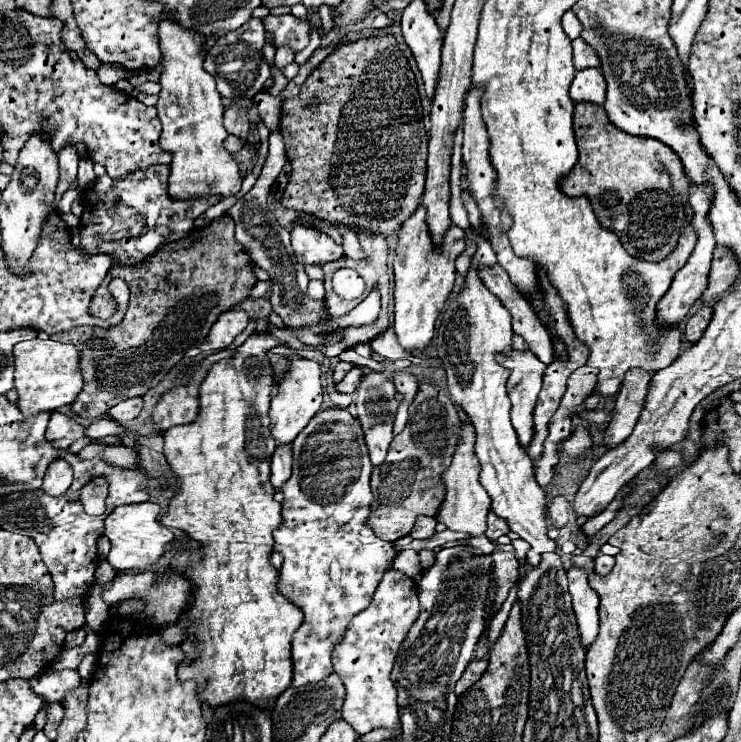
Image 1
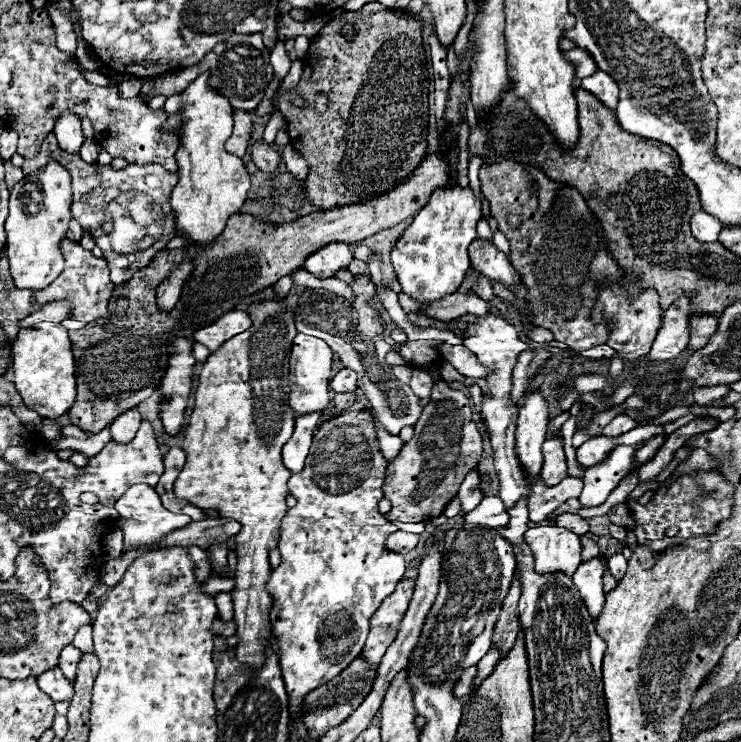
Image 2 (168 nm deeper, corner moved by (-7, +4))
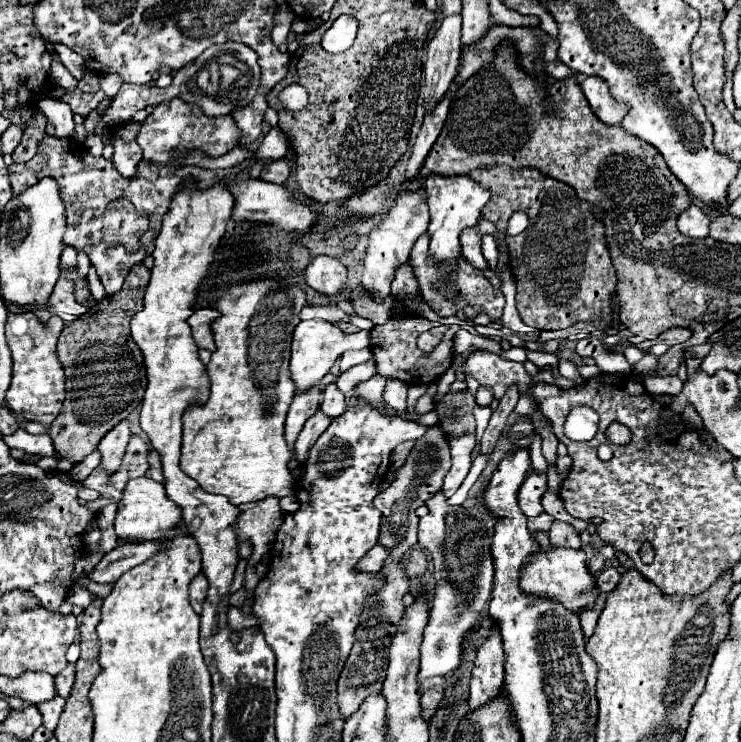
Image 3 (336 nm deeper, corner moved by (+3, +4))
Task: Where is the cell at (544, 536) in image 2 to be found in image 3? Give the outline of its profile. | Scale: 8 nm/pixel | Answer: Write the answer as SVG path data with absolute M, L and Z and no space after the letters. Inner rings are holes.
M550 548L546 554L544 552L536 552L536 554L532 554L532 562L522 566L522 572L524 574L522 574L522 580L520 580L520 588L528 596L560 602L572 614L580 614L582 610L590 610L596 604L596 598L598 598L596 580L588 572L586 554L582 550Z

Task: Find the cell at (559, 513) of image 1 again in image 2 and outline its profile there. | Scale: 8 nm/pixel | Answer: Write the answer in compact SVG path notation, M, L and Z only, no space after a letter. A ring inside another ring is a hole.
M570 512L560 514L560 516L556 518L556 524L558 524L558 526L562 526L562 528L572 530L572 532L574 532L574 534L578 534L578 536L584 536L584 534L590 530L588 522L586 522L582 516L578 516L578 514L570 514Z

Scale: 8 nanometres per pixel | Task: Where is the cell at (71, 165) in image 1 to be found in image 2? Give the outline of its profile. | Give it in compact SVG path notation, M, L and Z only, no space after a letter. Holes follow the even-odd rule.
M64 112L54 126L54 134L58 138L58 144L64 152L68 154L78 154L80 146L84 142L82 128L80 128L80 118L74 116L72 112Z

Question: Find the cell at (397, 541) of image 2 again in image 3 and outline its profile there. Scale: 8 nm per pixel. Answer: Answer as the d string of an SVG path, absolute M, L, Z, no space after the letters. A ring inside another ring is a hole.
M376 544L362 560L360 564L356 564L356 568L360 568L362 572L378 572L384 564L384 560L388 558L388 550L380 544Z

